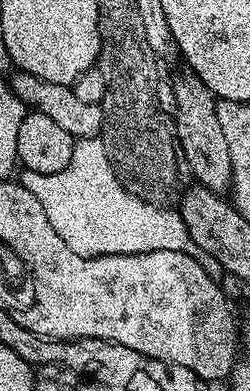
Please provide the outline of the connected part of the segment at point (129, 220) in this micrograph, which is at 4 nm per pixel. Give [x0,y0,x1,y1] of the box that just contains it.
[18,137,229,287]

